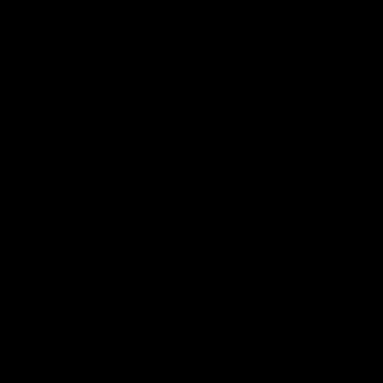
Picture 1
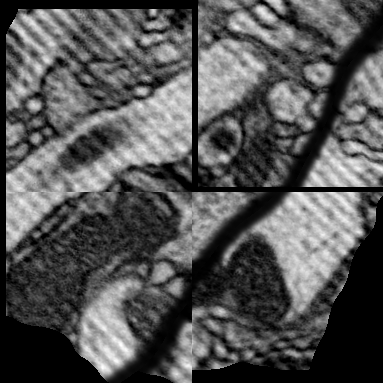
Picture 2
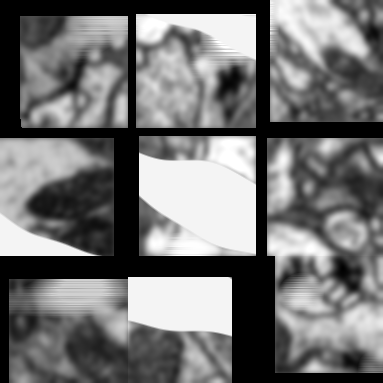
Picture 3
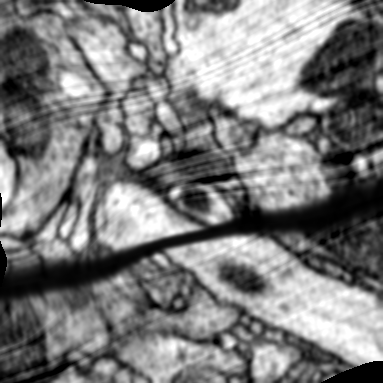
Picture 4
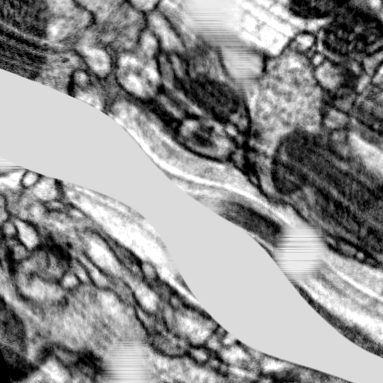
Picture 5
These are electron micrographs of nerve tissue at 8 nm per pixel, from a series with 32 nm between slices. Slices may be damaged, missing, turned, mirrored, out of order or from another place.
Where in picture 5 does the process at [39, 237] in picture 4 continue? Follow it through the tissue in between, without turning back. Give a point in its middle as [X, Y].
[7, 185]

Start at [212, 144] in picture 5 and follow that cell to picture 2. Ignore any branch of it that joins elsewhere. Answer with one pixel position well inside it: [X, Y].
[220, 143]

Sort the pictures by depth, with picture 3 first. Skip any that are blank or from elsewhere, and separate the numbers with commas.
3, 5, 2, 4

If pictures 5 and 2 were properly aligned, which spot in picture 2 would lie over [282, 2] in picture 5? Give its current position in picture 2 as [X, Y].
[266, 227]

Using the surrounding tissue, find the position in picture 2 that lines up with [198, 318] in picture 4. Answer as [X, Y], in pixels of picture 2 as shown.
[66, 89]

